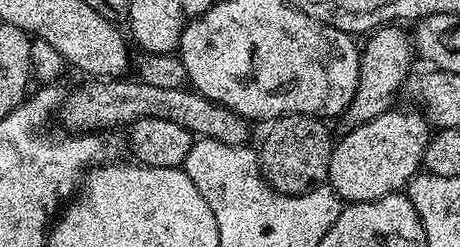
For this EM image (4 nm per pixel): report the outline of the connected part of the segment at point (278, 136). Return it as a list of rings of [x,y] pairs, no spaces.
[[[288,114],[280,116],[269,125],[262,148],[257,149],[262,175],[278,191],[289,196],[299,196],[314,188],[323,187],[330,179],[330,159],[335,141],[330,140],[326,129],[327,121],[308,114]]]

